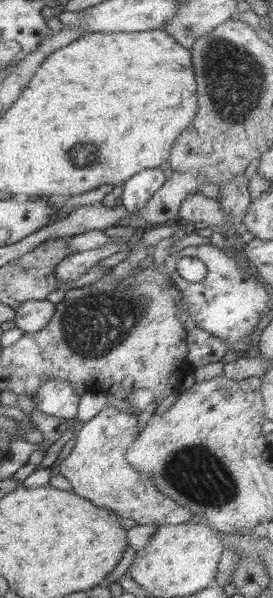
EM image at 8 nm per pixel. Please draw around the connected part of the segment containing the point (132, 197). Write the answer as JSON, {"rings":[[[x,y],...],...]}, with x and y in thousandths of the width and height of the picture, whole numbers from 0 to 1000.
{"rings":[[[579,279],[502,289],[451,306],[447,343],[473,356],[524,349],[604,301],[597,284]]]}

